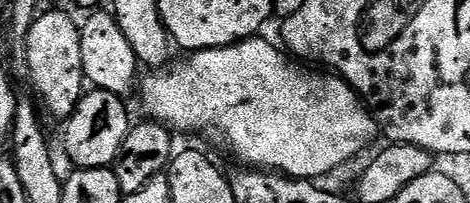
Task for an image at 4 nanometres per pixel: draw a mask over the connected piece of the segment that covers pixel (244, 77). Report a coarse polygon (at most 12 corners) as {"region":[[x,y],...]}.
{"region":[[261,39],[139,86],[149,118],[320,179],[378,133],[339,75]]}

